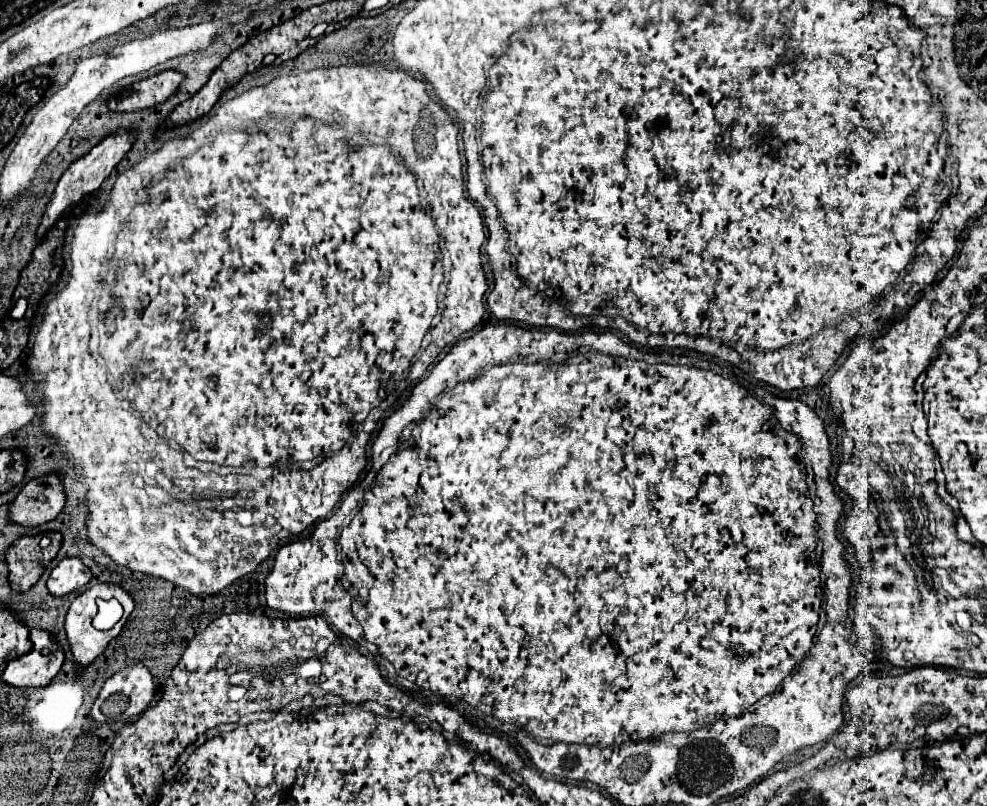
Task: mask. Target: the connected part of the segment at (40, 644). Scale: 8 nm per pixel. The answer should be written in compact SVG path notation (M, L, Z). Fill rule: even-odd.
M31 629L33 651L7 663L3 681L13 687L43 687L59 673L65 661L63 647L57 645L53 633L43 629Z

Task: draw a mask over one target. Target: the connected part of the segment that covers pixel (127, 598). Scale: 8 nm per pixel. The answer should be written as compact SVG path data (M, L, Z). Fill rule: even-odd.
M99 583L99 585L91 585L91 587L87 587L83 593L79 593L79 595L73 599L73 603L71 603L69 611L67 611L67 619L65 619L65 631L67 631L67 639L69 639L69 643L71 643L71 651L73 651L75 661L85 667L85 665L89 665L95 657L99 657L99 655L103 653L103 649L107 647L107 643L109 643L113 637L117 637L117 635L121 633L121 629L123 629L123 625L125 625L125 621L127 621L127 617L131 615L133 609L135 609L133 597L131 597L125 589L121 589L119 585ZM97 597L101 597L101 599L111 599L111 597L115 597L115 599L123 605L123 609L125 609L121 621L117 621L115 627L111 627L109 631L97 631L97 629L91 625L93 617L97 615L97 603L95 603Z

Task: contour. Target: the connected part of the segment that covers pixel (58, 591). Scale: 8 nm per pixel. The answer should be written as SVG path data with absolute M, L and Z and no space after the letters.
M65 557L51 571L47 587L53 595L63 597L67 593L83 589L91 581L91 577L91 569L85 567L85 563L79 557Z

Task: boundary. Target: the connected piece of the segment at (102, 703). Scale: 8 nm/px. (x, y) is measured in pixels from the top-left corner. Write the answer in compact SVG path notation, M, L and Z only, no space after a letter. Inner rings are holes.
M133 665L111 675L93 703L91 715L99 723L139 717L155 695L153 675L145 665Z

